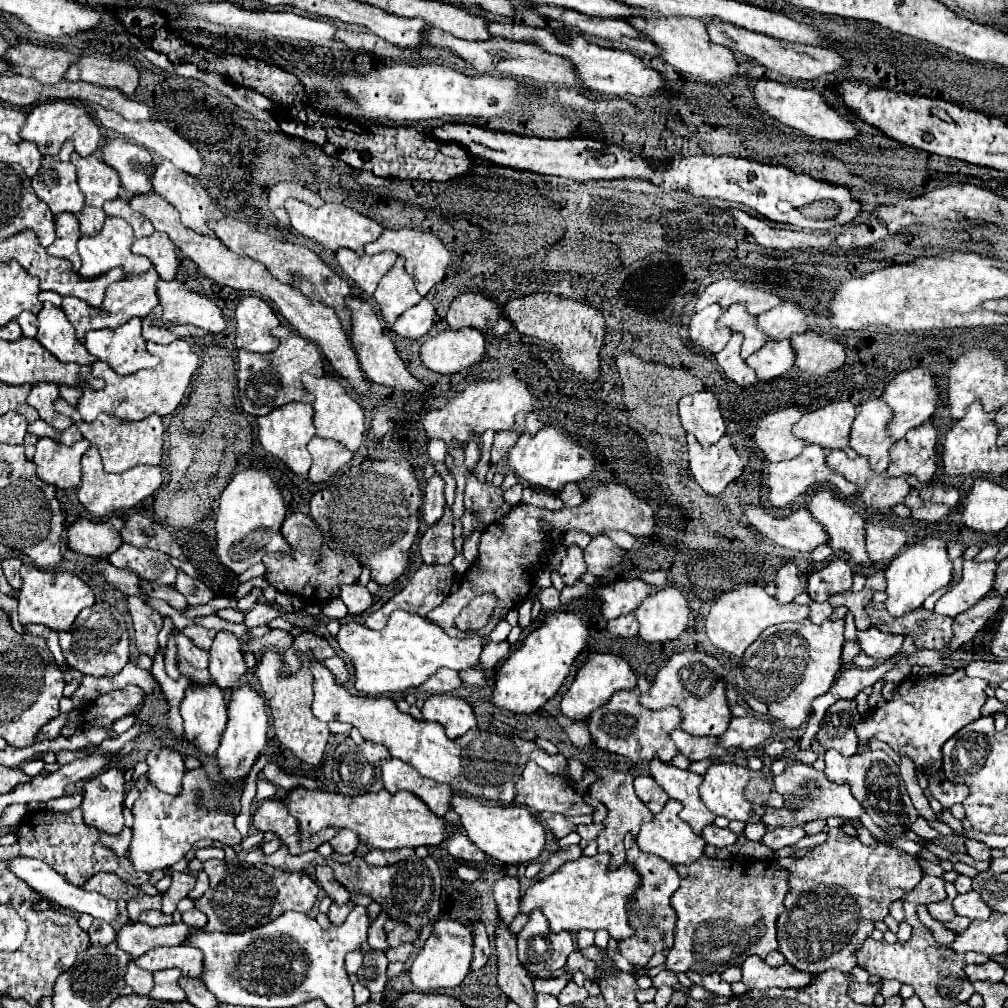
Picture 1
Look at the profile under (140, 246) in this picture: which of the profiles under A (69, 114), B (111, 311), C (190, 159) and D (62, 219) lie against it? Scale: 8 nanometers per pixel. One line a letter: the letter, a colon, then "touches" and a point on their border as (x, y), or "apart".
A: apart
B: touches (156, 271)
C: apart
D: apart

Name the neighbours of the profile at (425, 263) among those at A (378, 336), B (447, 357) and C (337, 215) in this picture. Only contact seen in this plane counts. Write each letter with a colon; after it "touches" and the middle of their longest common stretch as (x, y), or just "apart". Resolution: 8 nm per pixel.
A: apart
B: apart
C: touches (373, 241)

